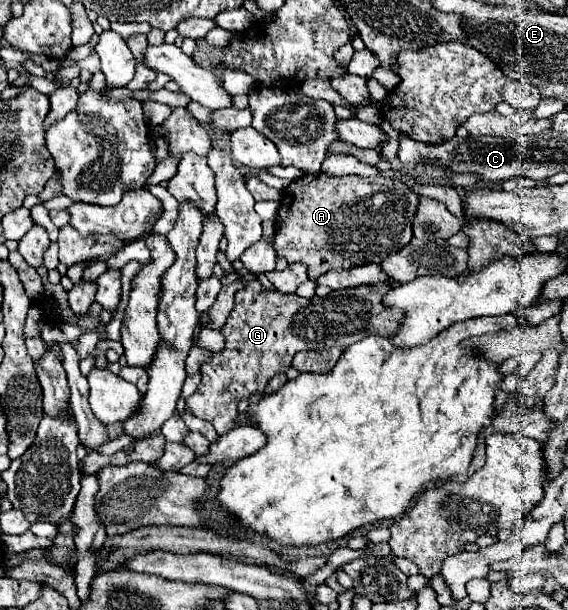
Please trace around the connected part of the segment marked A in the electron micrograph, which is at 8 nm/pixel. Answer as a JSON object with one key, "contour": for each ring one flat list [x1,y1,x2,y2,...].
{"contour":[[304,174,282,190,274,250,288,264,306,264,310,280,330,270,380,264,412,240,416,208,418,196,396,180,384,180,382,176,336,178,328,174]]}

